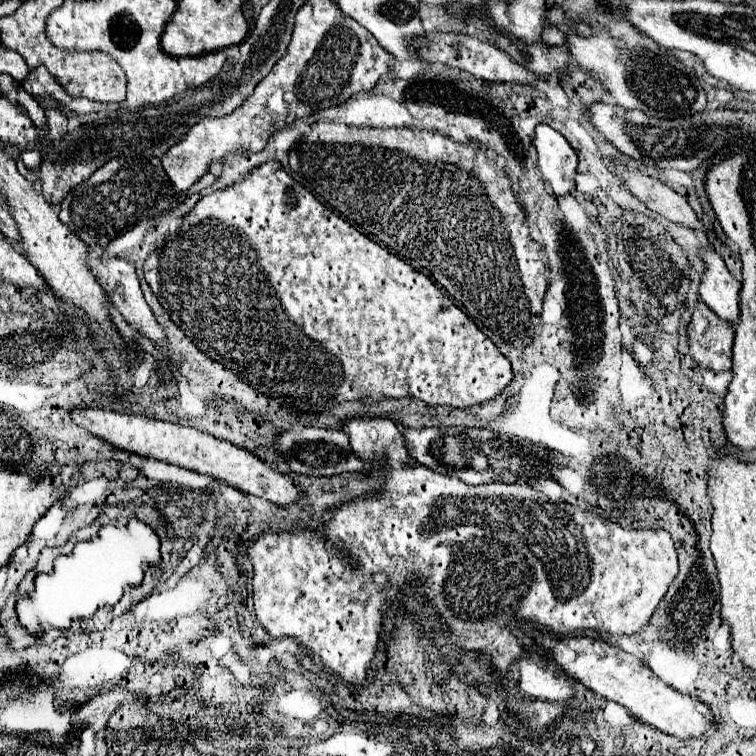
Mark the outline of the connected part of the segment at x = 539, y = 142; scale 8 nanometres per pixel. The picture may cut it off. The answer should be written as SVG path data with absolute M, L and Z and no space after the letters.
M538 125L534 147L538 153L538 167L542 177L550 183L556 197L566 197L574 191L574 177L578 157L570 143L552 127Z

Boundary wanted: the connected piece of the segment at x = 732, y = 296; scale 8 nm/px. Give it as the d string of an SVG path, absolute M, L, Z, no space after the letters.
M706 247L706 251L702 251L702 259L706 261L706 273L700 283L700 297L722 321L736 327L740 323L742 283L728 273L722 257L712 249Z

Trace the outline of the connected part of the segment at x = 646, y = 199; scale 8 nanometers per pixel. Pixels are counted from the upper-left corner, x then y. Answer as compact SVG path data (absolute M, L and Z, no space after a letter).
M624 165L614 167L614 171L620 173L624 187L630 193L634 193L648 209L660 213L662 217L666 217L676 225L682 225L688 229L700 229L700 231L704 229L704 225L698 221L688 201L682 195L674 193L670 187L662 185L658 179L630 171Z

